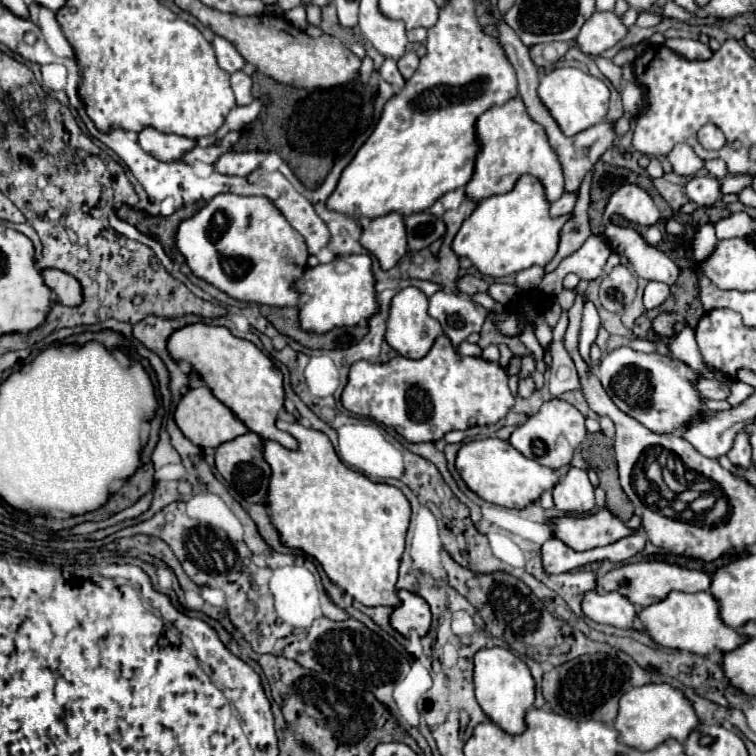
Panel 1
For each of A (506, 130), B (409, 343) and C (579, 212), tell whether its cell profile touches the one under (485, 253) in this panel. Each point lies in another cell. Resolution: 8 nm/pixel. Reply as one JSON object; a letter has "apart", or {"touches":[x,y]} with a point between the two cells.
{"A":{"touches":[514,185]},"B":"apart","C":{"touches":[558,242]}}

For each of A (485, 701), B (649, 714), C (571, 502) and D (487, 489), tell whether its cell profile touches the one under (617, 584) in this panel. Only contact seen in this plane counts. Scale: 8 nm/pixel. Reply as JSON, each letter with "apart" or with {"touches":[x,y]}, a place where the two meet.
{"A":"apart","B":"apart","C":"apart","D":"apart"}

